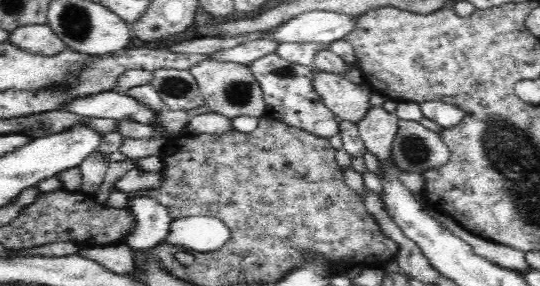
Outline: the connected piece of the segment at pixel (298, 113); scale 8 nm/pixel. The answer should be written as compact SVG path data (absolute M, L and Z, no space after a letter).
M276 53L266 54L247 66L263 91L263 101L267 107L265 116L312 133L319 138L330 139L337 135L339 132L337 116L324 105L323 99L316 93L313 86L315 70L312 67L288 62Z

